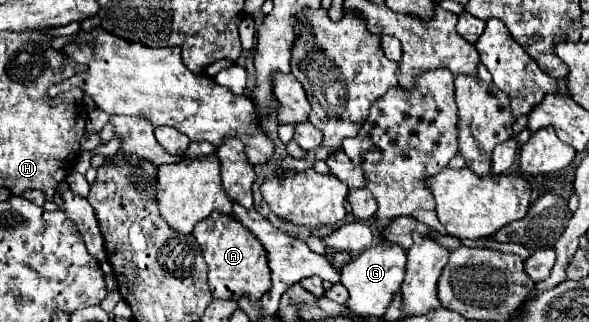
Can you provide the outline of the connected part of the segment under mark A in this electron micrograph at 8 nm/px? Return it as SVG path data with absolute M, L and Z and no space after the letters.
M213 211L207 219L201 219L195 225L193 237L203 249L205 263L209 267L209 287L213 291L213 297L217 299L239 299L239 295L247 295L249 299L259 301L263 293L271 287L271 269L267 265L267 251L247 231L247 227L241 227L241 221L235 219L235 215L225 215L219 211Z

